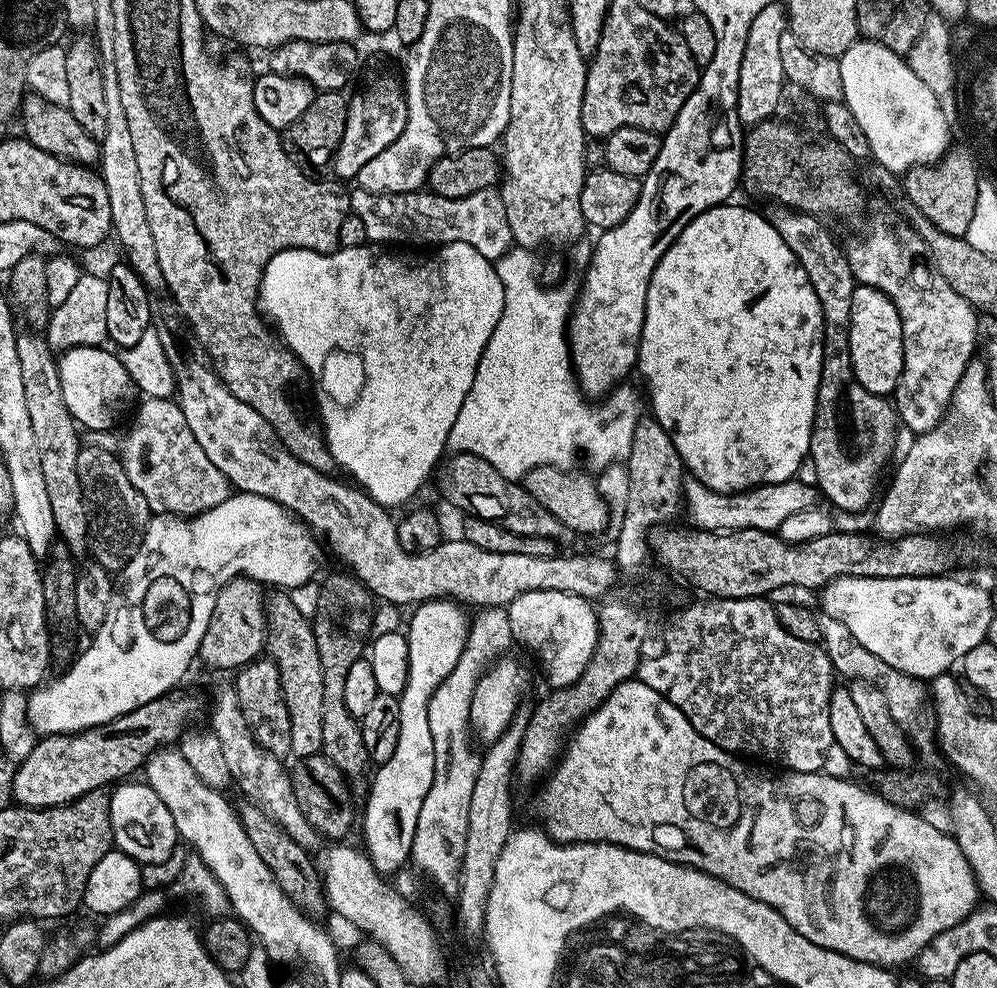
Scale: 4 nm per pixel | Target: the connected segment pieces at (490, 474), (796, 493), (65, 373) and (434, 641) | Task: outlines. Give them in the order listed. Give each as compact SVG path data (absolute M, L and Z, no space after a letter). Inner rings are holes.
M458 452L449 455L439 465L439 476L441 494L464 514L475 513L484 520L495 520L506 530L523 536L541 536L553 542L560 542L566 536L564 524L558 522L542 502L536 501L534 494L524 489L523 483L507 480L490 466L490 462L486 462L486 458L478 458L478 454Z
M689 475L684 482L684 504L686 505L686 512L692 515L692 520L696 523L693 525L705 532L722 532L738 528L757 528L763 532L776 532L782 526L783 520L790 518L790 514L798 514L798 510L810 510L817 507L818 492L815 487L793 478L786 482L778 482L777 484L762 484L758 488L748 489L747 492L729 494L727 492L710 490L710 486L698 482L696 476Z
M73 347L59 357L59 370L62 382L62 402L66 402L66 410L70 410L72 419L81 429L90 431L106 431L117 427L116 419L120 416L119 400L124 391L130 388L126 374L126 366L115 351L107 352L107 347Z
M451 598L427 600L415 605L412 617L408 620L406 635L408 637L408 677L406 686L400 691L400 709L398 710L398 746L394 746L394 754L385 764L375 769L376 777L368 788L368 801L362 808L362 820L364 816L364 844L363 851L368 861L372 863L377 872L389 874L396 872L405 863L409 863L412 855L412 843L418 826L418 814L422 810L422 802L434 782L434 734L430 734L430 718L428 717L428 703L438 686L458 666L458 658L462 658L462 650L466 646L470 616L457 601Z

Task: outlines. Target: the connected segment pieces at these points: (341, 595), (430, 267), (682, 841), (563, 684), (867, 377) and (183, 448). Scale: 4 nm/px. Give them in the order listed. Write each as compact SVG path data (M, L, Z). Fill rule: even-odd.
M347 571L336 572L325 580L321 579L319 585L317 612L314 613L311 621L314 642L318 642L318 658L322 658L322 754L327 760L334 762L334 766L338 766L338 770L345 776L355 778L370 768L370 761L366 746L362 742L359 719L352 716L350 710L346 710L342 693L345 692L346 673L350 671L350 666L354 666L354 662L358 662L365 655L366 645L370 640L368 631L372 628L372 616L368 611L372 608L374 597L362 581Z
M450 242L449 244L441 244L435 249L436 252L432 256L429 264L411 264L408 260L403 260L400 256L395 256L392 250L376 250L380 252L371 252L371 247L359 244L353 248L337 248L335 252L305 252L303 250L282 250L278 254L274 254L274 258L270 258L270 262L264 268L264 273L260 279L260 287L258 289L258 308L265 317L272 319L271 327L278 333L279 339L282 341L283 347L287 348L301 364L304 365L304 371L316 383L316 396L320 399L320 412L318 408L318 416L322 421L322 431L324 440L328 443L328 449L332 455L333 461L337 465L340 464L353 476L355 483L359 485L376 503L383 504L387 509L395 509L395 504L404 504L424 483L428 480L428 475L437 471L438 465L441 463L442 457L445 455L448 447L448 435L450 434L450 426L454 426L454 418L458 418L458 410L462 410L462 402L466 402L466 394L470 394L470 386L474 380L474 374L478 370L478 362L484 353L486 342L490 342L490 332L494 330L494 326L498 324L498 318L502 318L502 310L504 309L504 291L502 290L502 282L496 273L495 263L487 260L482 254L478 254L478 250L474 250L474 246L470 246L466 242Z
M639 678L622 682L602 702L600 708L595 708L586 719L581 720L578 727L571 733L562 755L557 759L550 775L543 781L544 789L540 792L540 816L544 819L543 831L560 844L621 844L635 852L645 852L660 856L675 864L686 864L697 868L700 872L710 874L730 886L734 890L742 890L742 894L750 894L750 898L758 898L758 902L766 902L802 938L814 942L814 946L822 946L826 950L834 950L851 960L876 964L880 968L895 969L895 964L911 965L929 942L938 934L950 930L962 918L966 918L978 906L981 899L980 888L976 884L974 874L970 870L970 862L966 862L966 854L958 846L958 842L948 832L934 830L933 826L924 821L919 811L899 808L886 798L882 798L871 787L863 788L855 784L855 779L839 780L819 772L790 772L775 770L767 772L767 767L757 766L744 758L737 758L733 753L722 750L714 742L702 738L694 726L658 690L650 690Z
M530 590L507 604L506 611L513 641L525 644L544 663L544 672L553 689L568 688L578 682L594 654L600 633L597 609L589 601L558 590Z
M857 284L850 302L850 362L856 381L873 394L891 397L895 393L904 365L902 318L894 302L882 290Z
M151 398L143 402L132 420L132 429L123 433L118 455L127 477L146 498L151 511L187 518L226 502L230 495L229 480L210 462L194 438L179 403L175 399Z

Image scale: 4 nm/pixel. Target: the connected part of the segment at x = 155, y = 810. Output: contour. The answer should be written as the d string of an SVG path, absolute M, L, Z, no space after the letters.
M132 782L117 783L108 798L113 845L141 866L166 862L166 858L170 858L170 854L178 846L174 818L170 818L166 802L162 802L162 798L154 794L147 782L128 783Z

